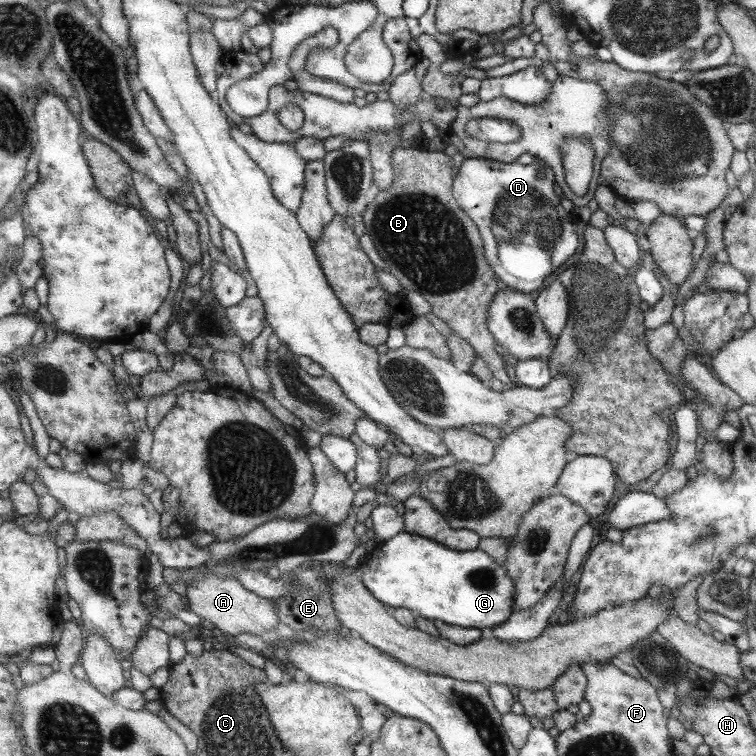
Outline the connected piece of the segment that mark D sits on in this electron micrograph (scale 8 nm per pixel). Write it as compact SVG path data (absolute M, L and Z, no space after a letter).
M465 157L462 160L457 174L457 179L453 180L452 196L456 197L456 203L468 215L468 217L476 224L481 238L483 238L484 257L487 264L492 268L495 277L501 286L517 289L519 292L527 294L531 290L537 288L545 288L547 280L554 279L559 269L572 257L577 256L583 249L583 240L585 235L582 234L583 225L575 216L573 210L565 211L565 204L561 204L561 196L557 196L557 180L553 176L553 169L545 166L543 161L533 160L531 164L519 164L517 161L509 164L488 159L487 157Z

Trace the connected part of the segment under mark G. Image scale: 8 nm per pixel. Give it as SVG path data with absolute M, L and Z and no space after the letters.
M401 531L393 538L379 542L379 545L370 552L369 557L358 565L356 571L364 588L381 604L393 608L406 608L417 617L434 622L441 621L463 628L493 628L506 622L513 611L513 581L502 565L498 565L479 548L459 552L456 549L445 548L445 545L437 544L427 537Z

